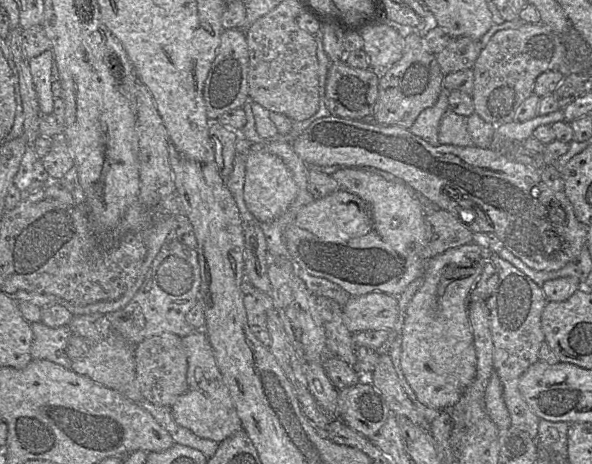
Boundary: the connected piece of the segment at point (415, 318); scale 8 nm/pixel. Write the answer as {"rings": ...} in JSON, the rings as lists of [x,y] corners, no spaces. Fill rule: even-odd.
{"rings":[[[477,242],[450,248],[426,262],[424,282],[406,310],[401,367],[417,398],[437,410],[453,407],[476,377],[476,352],[468,318],[470,293],[489,252]]]}

